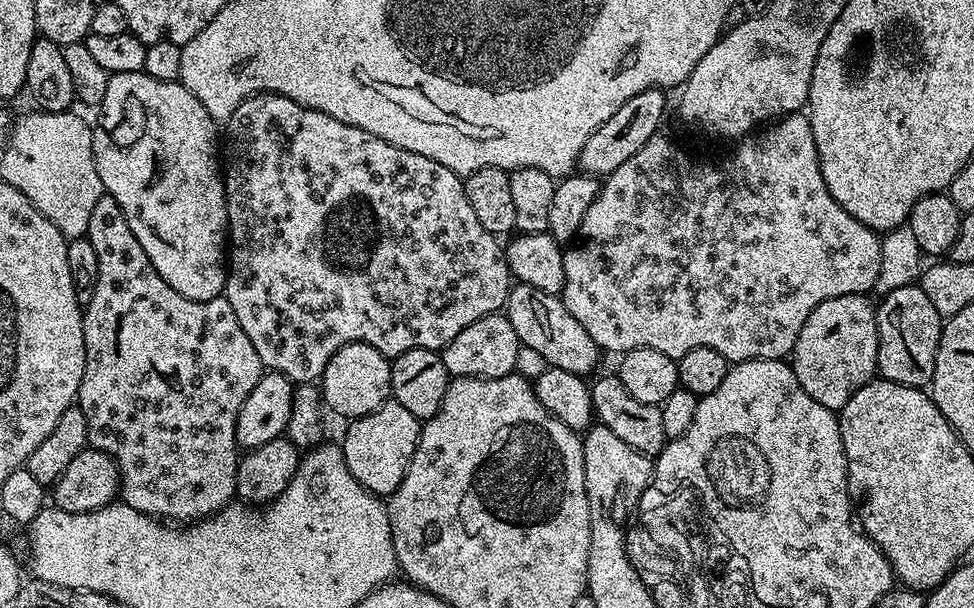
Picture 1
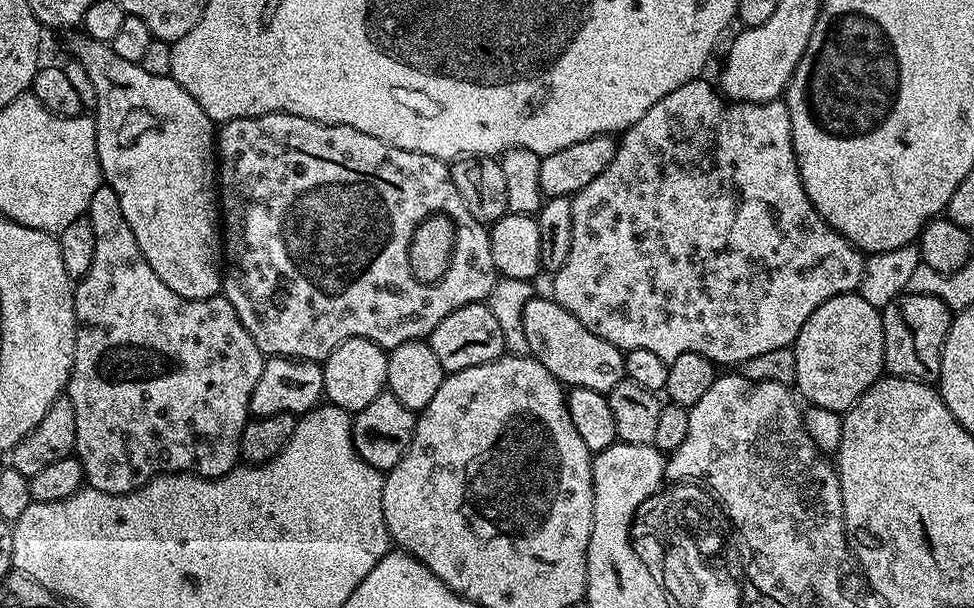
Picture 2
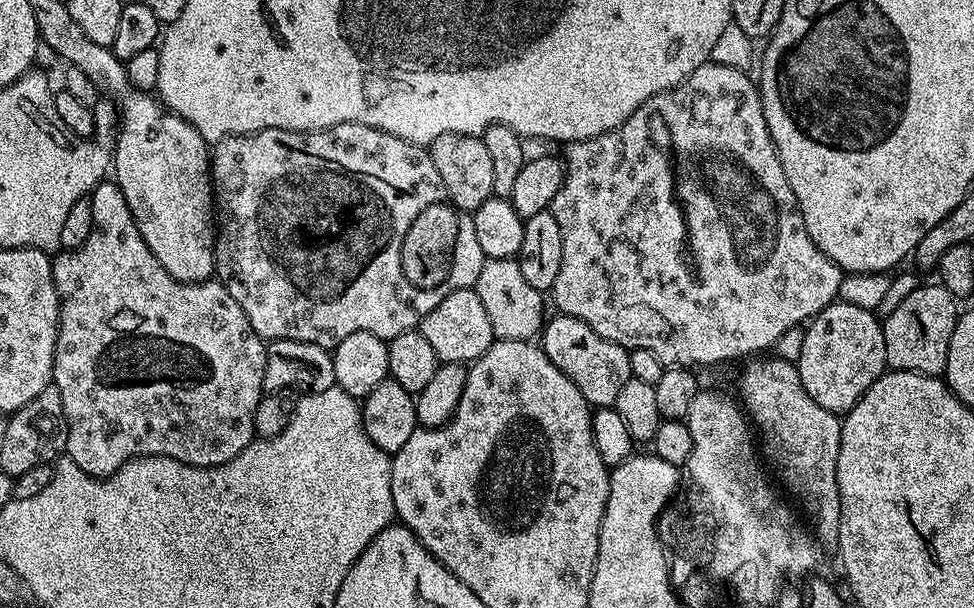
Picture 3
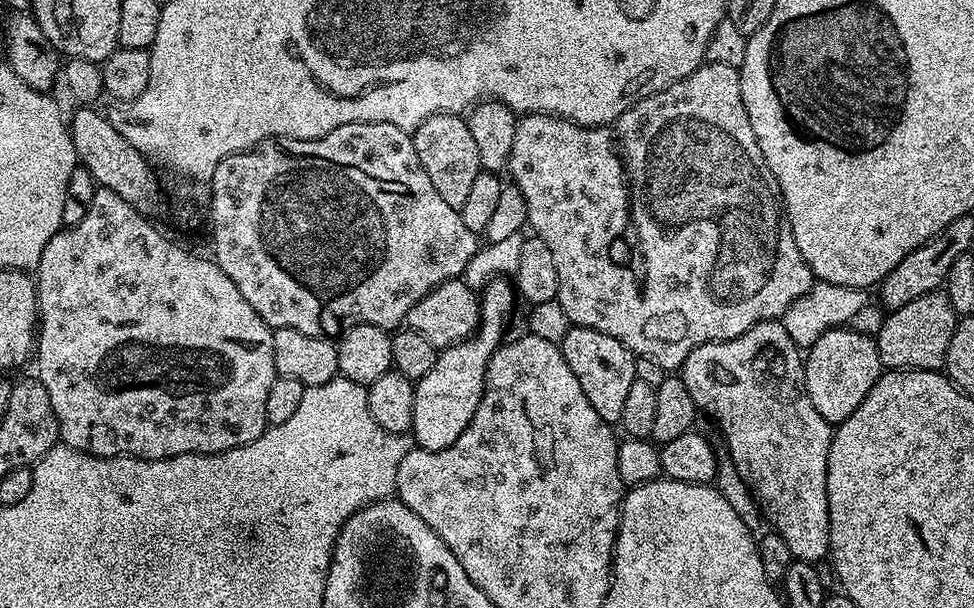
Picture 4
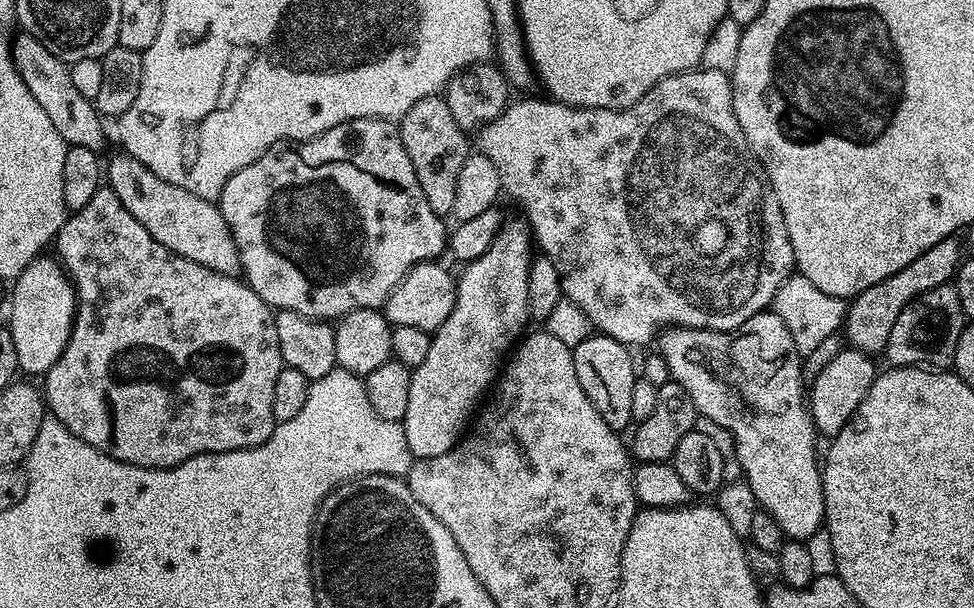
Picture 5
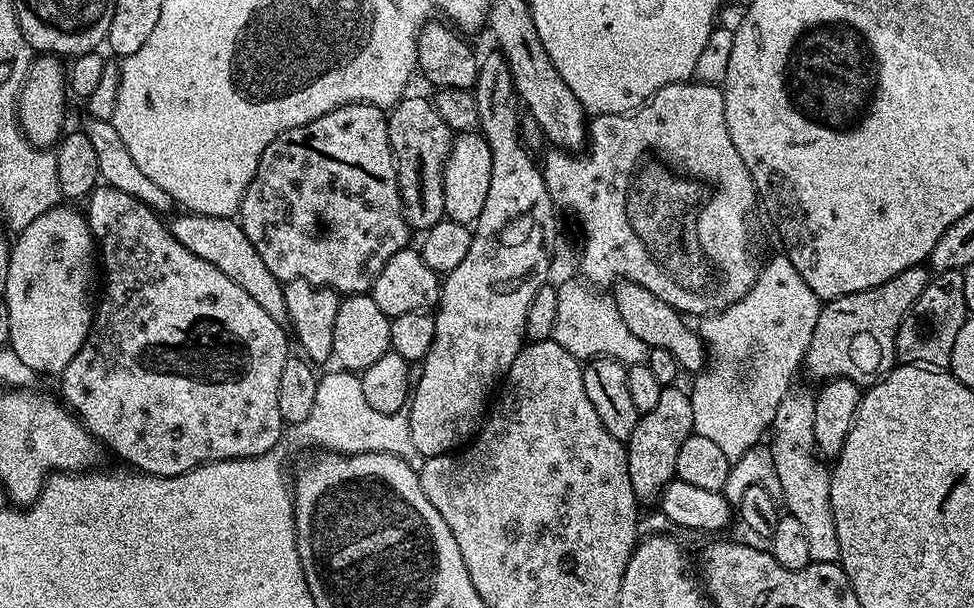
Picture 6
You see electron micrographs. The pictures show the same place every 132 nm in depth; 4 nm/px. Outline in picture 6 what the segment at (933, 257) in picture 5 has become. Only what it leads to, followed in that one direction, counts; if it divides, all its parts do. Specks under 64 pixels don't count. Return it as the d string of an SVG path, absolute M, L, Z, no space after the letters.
M927 267L907 268L905 272L898 274L893 280L888 280L882 286L827 301L821 307L818 314L818 326L814 326L814 338L810 338L810 346L804 354L803 371L808 371L816 382L849 380L861 386L871 386L877 380L887 376L898 364L896 332L905 316L908 315L908 309L920 297L922 290L926 290L929 279L930 272Z

